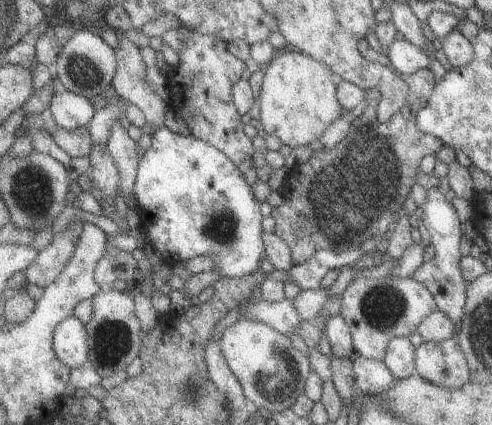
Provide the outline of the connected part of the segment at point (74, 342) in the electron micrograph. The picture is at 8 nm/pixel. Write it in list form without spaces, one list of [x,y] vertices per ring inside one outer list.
[[[69,316],[56,325],[51,338],[56,358],[70,370],[82,366],[88,358],[86,330],[74,316]]]

